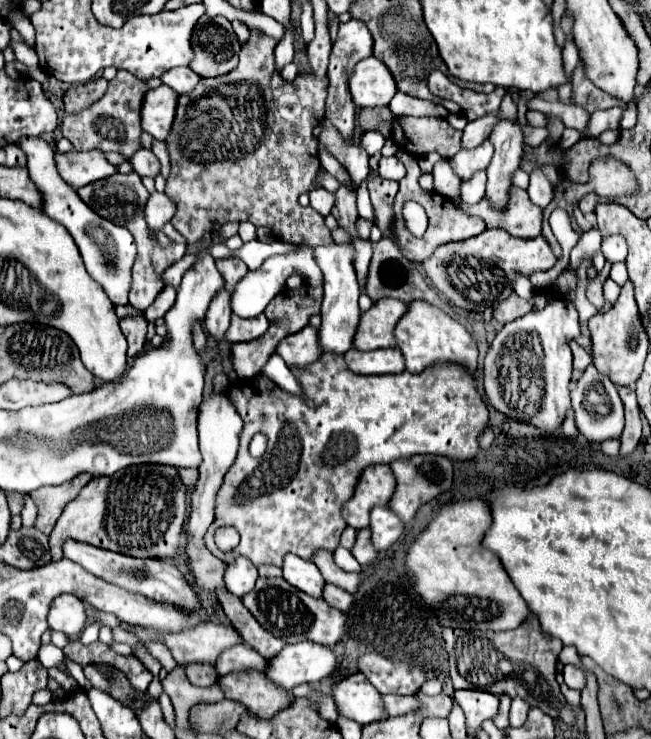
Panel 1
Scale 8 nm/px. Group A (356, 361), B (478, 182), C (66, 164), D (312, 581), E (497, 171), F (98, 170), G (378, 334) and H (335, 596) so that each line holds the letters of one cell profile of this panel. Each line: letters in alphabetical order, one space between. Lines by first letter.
A
B
C F
D
E
G
H

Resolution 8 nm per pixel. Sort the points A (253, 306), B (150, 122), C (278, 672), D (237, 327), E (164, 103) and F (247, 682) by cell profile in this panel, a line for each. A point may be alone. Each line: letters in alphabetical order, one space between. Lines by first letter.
A
B E
C
D
F

